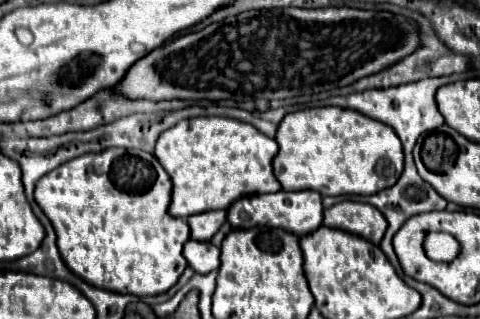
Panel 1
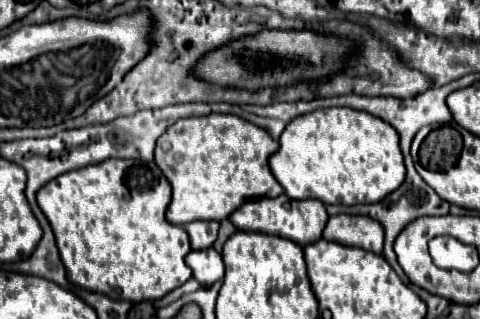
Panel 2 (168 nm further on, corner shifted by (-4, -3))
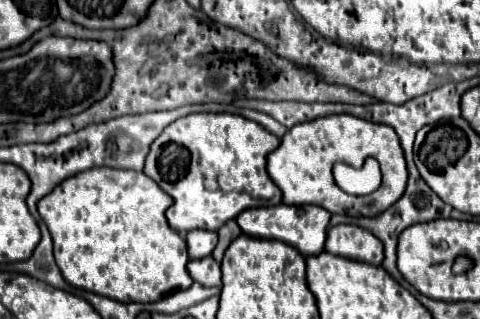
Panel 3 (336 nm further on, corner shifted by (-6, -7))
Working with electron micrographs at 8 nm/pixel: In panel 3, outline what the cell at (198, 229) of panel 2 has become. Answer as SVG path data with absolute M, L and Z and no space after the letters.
M193 229L185 235L185 239L187 239L187 249L191 259L201 259L211 255L211 251L217 245L217 233L207 229Z

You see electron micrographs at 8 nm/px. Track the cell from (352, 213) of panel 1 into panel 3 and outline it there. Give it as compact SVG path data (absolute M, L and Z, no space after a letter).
M335 225L327 231L325 251L347 259L381 265L383 243L367 229L357 225Z

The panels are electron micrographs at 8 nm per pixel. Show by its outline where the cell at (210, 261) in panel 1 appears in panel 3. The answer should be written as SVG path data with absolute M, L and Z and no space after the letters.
M211 255L203 259L191 259L187 263L187 269L193 281L205 287L221 287L221 267Z

